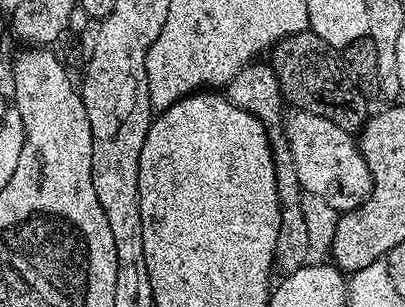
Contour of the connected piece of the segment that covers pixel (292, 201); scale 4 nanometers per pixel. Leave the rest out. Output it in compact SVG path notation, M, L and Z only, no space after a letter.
M252 61L224 88L226 98L240 109L252 113L264 125L268 133L270 148L274 154L274 168L276 169L276 193L278 201L282 204L280 213L280 233L276 237L276 253L274 261L277 270L289 273L307 266L310 255L310 227L306 224L306 215L302 212L302 199L304 192L300 181L296 177L296 161L292 161L292 149L288 145L288 137L284 126L284 100L282 86L276 77L274 68L266 61Z

